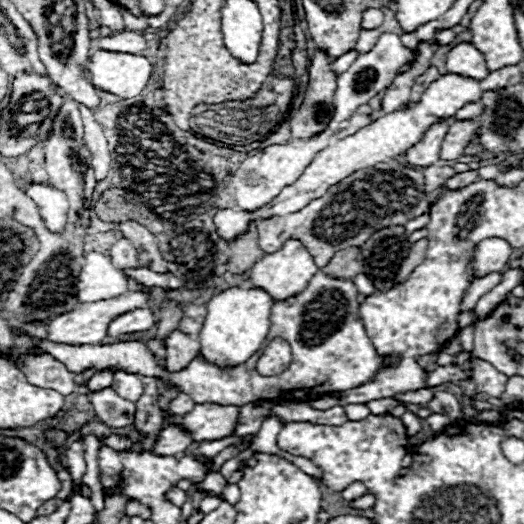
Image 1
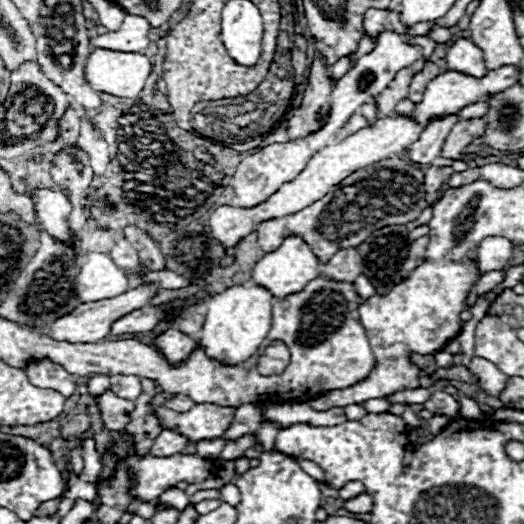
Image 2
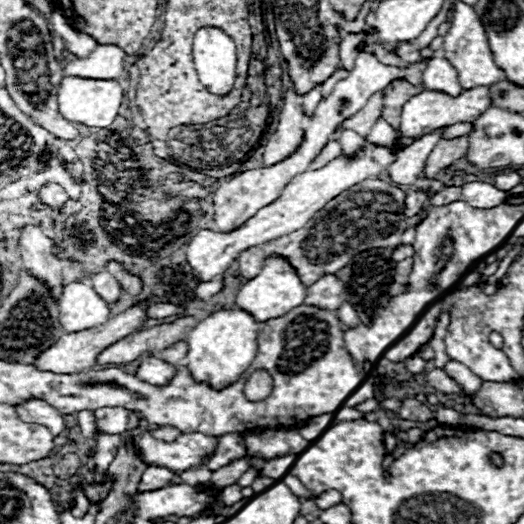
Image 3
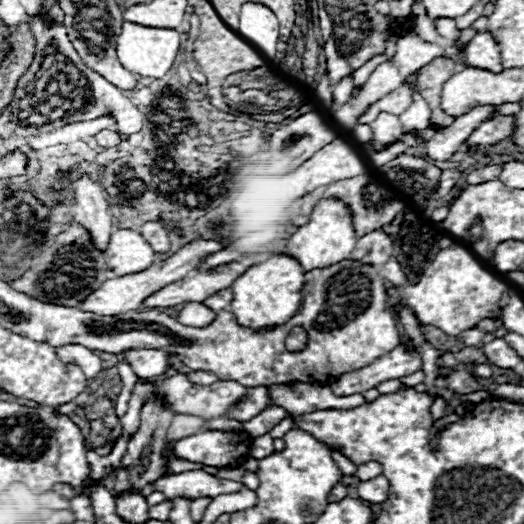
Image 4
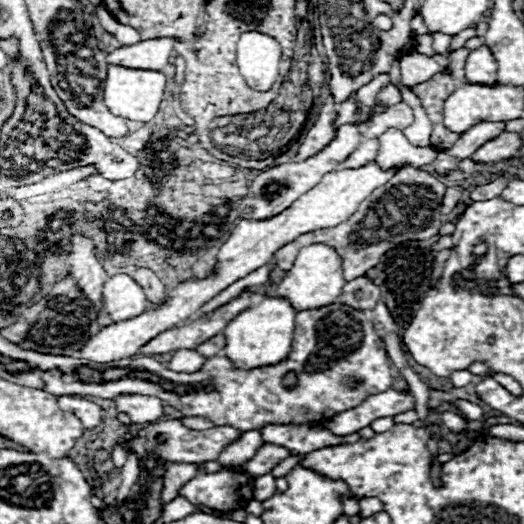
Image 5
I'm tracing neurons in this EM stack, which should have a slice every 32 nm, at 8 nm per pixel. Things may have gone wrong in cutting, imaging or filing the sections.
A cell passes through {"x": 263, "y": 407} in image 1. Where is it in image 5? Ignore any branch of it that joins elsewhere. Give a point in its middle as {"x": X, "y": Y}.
{"x": 239, "y": 454}

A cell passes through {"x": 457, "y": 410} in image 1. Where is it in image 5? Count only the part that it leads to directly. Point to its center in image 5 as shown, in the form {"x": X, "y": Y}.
{"x": 456, "y": 422}

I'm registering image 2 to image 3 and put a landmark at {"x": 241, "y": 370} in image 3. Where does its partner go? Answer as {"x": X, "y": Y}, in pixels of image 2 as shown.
{"x": 256, "y": 343}

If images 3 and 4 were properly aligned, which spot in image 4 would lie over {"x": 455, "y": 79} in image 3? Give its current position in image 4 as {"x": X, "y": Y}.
{"x": 499, "y": 59}

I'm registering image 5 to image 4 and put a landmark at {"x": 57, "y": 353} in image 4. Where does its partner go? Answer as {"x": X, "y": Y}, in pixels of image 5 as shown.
{"x": 54, "y": 402}

